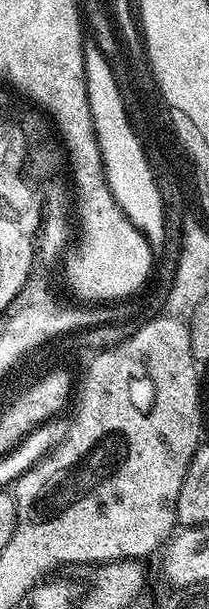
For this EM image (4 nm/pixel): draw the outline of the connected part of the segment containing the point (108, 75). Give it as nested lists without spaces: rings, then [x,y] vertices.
[[[88,39],[83,42],[83,51],[85,53],[85,83],[88,89],[89,109],[92,113],[93,125],[96,129],[97,141],[100,145],[102,163],[105,165],[106,180],[109,183],[109,188],[112,189],[112,195],[115,197],[116,203],[120,205],[122,209],[128,209],[128,211],[132,213],[131,217],[134,217],[138,223],[142,223],[142,225],[146,225],[148,229],[156,231],[156,225],[150,225],[150,205],[146,205],[144,185],[140,185],[141,151],[138,151],[138,147],[142,143],[141,138],[135,133],[137,130],[128,114],[126,103],[121,95],[117,79],[103,50],[97,46],[94,40]]]

